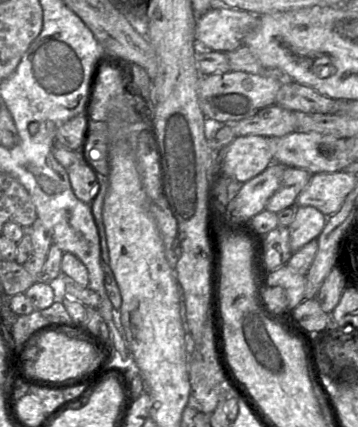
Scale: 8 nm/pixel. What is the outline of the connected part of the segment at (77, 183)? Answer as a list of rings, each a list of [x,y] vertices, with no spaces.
[[[79,157],[67,168],[67,172],[76,197],[84,203],[92,204],[100,188],[93,165]]]

